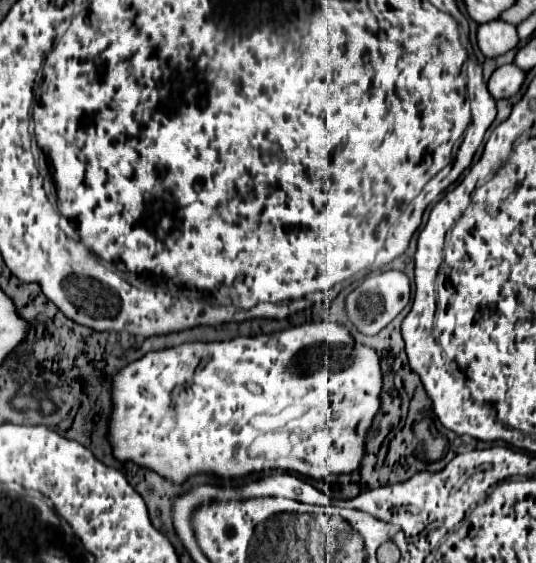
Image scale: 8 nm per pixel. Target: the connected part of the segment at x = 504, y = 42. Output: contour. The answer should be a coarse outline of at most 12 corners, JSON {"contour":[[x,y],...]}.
{"contour":[[501,19],[477,27],[485,57],[499,57],[519,43],[515,25]]}

